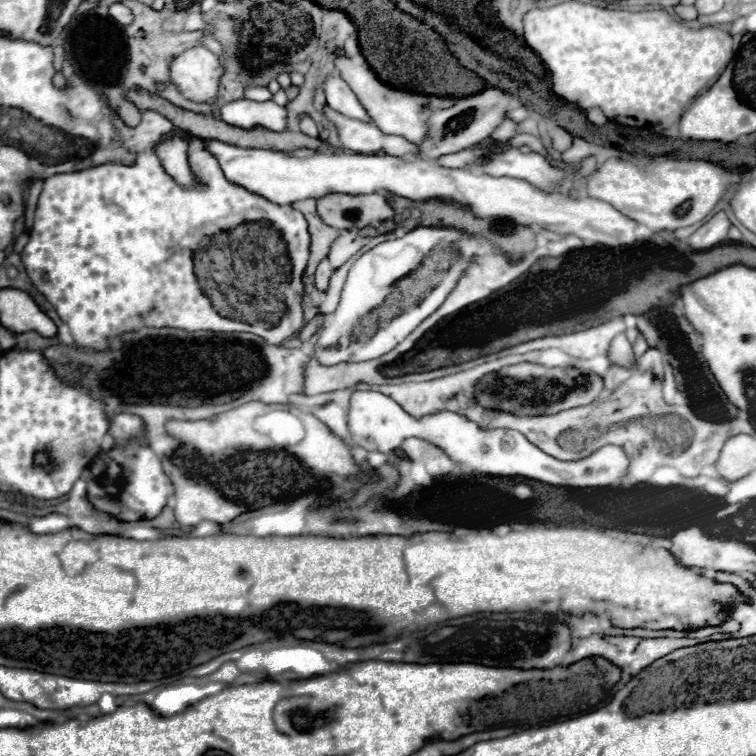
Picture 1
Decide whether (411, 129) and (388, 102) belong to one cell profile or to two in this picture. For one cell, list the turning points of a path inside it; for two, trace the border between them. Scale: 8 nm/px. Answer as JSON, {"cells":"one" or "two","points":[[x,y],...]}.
{"cells":"one","points":[[403,115]]}

